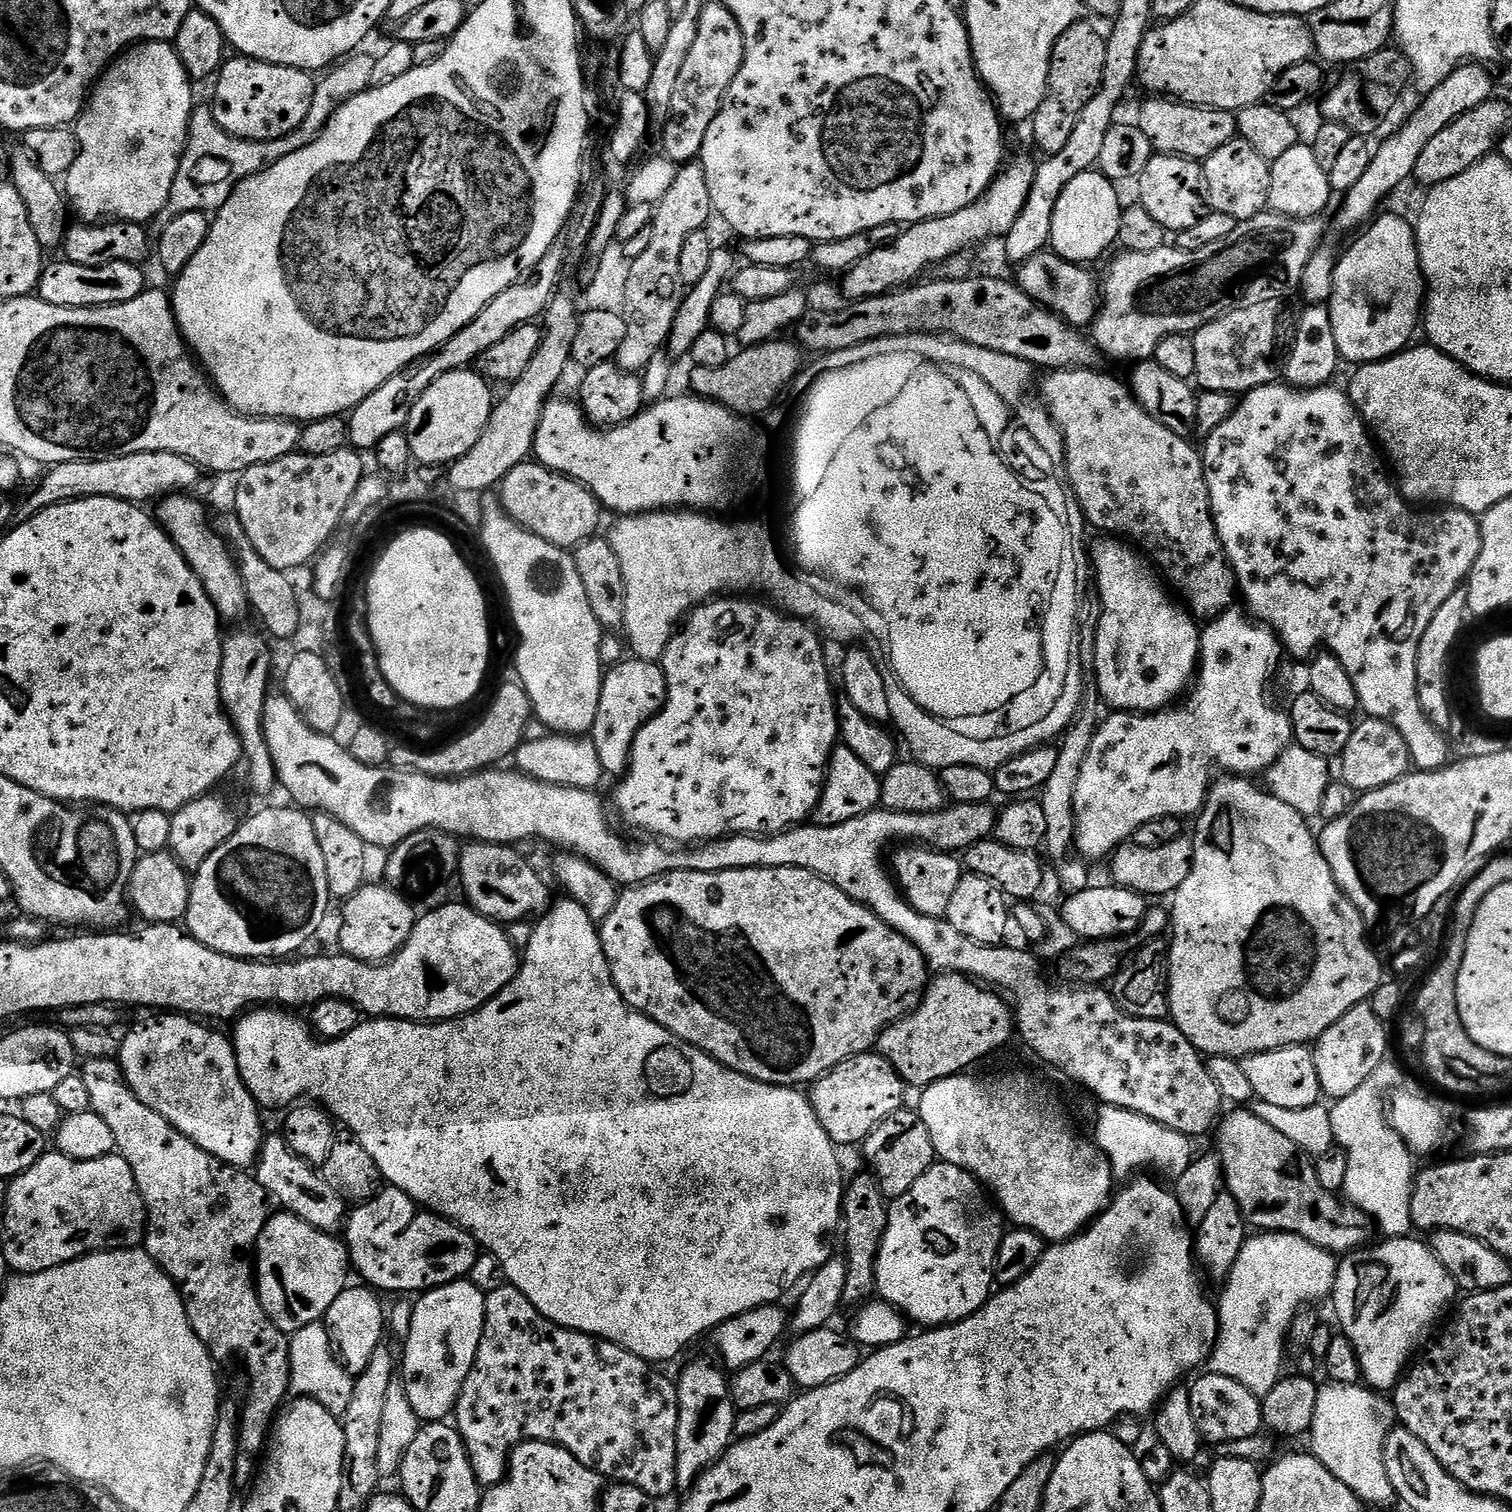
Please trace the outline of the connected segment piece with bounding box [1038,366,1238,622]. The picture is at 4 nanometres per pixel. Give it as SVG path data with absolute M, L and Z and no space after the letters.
M1092 366L1052 370L1040 384L1039 399L1064 437L1064 471L1068 486L1091 527L1093 524L1104 531L1101 533L1127 538L1139 546L1154 564L1156 559L1155 567L1168 575L1167 583L1180 591L1179 599L1193 617L1204 622L1215 620L1233 607L1232 599L1237 599L1238 585L1212 517L1203 455L1197 445L1195 448L1191 444L1191 439L1174 434L1174 430L1153 418L1136 401L1131 387L1121 377L1120 381L1108 372L1096 370Z

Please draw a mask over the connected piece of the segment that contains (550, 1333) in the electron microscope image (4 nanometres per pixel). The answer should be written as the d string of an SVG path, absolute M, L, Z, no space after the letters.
M511 1286L503 1287L494 1289L492 1293L490 1291L487 1293L484 1301L482 1342L478 1346L474 1366L460 1391L454 1413L454 1427L464 1440L474 1470L474 1478L480 1483L481 1489L493 1488L495 1484L504 1480L505 1474L508 1473L508 1458L512 1455L512 1449L517 1444L523 1444L526 1440L541 1440L547 1444L557 1444L566 1450L570 1450L570 1454L574 1454L574 1458L578 1458L578 1462L582 1462L582 1466L599 1472L601 1477L607 1478L609 1481L633 1484L642 1490L646 1490L646 1494L657 1498L668 1496L671 1492L675 1493L677 1491L678 1414L680 1413L678 1390L676 1389L677 1381L673 1377L671 1380L670 1377L663 1376L660 1373L663 1371L659 1367L630 1354L620 1344L614 1344L611 1340L601 1340L588 1335L586 1332L575 1332L572 1328L563 1328L561 1324L555 1324L535 1308L530 1302L530 1298L526 1298L526 1294L522 1294L517 1288Z

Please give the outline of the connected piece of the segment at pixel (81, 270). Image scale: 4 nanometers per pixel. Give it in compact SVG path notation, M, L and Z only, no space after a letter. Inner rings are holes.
M67 258L45 263L38 295L50 306L67 308L104 308L107 304L121 304L138 298L146 291L144 268L130 262L106 262L102 266L78 266Z

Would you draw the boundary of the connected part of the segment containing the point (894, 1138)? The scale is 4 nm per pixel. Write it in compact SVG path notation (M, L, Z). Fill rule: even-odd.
M901 1110L884 1120L863 1141L864 1156L868 1159L867 1167L880 1183L885 1197L895 1198L906 1194L922 1174L937 1159L934 1142L930 1142L930 1130L926 1130L926 1122L922 1122L919 1111Z

